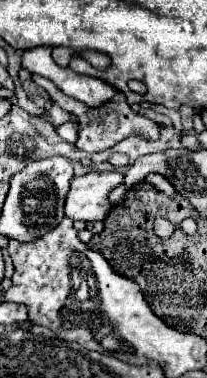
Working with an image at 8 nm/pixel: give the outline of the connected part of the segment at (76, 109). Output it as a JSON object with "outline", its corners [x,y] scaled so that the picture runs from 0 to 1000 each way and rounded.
{"outline":[[[159,201],[159,217],[169,217],[179,228],[198,228],[198,233],[217,233],[217,238],[237,243],[246,265],[275,270],[304,291],[324,291],[333,302],[353,302],[353,307],[382,312],[382,365],[372,365],[362,386],[372,386],[382,397],[401,397],[401,402],[488,402],[488,397],[517,397],[517,392],[556,386],[565,376],[585,376],[594,365],[633,360],[643,344],[652,344],[652,339],[643,339],[643,333],[652,333],[652,296],[633,291],[633,280],[614,275],[614,265],[604,265],[604,254],[594,254],[585,243],[565,243],[565,254],[556,254],[536,270],[517,270],[507,280],[430,286],[430,280],[372,270],[362,259],[333,259],[333,254],[295,249],[295,243],[256,228],[256,217],[237,217],[227,206]]]}

